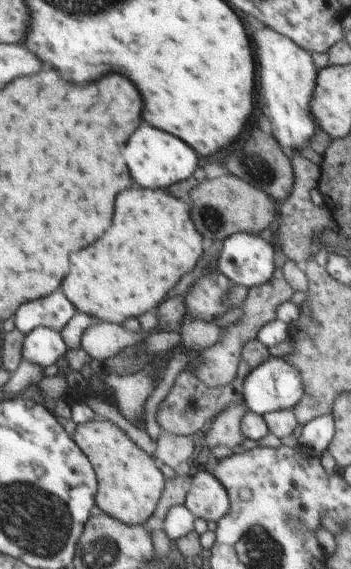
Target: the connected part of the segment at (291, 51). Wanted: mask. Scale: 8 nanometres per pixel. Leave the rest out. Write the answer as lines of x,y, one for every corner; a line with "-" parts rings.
268,26
252,32
256,44
256,60
260,66
258,72
258,104
262,114
268,118
272,135
278,145
290,153
309,146
310,138
316,134
318,124
310,114
310,100
316,88
319,69
314,64
312,54
294,44
288,36
284,36

